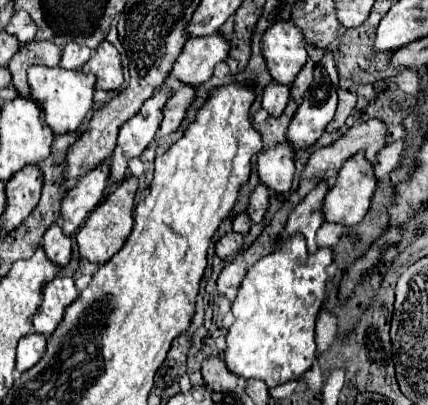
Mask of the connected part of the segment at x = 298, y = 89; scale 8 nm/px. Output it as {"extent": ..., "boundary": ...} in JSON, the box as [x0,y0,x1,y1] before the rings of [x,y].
{"extent":[290,60,316,100],"boundary":[[[308,60],[306,66],[302,68],[302,72],[296,76],[294,84],[290,86],[294,100],[300,100],[300,98],[304,96],[304,92],[310,88],[310,84],[312,84],[312,80],[314,80],[314,64],[316,64],[314,60]]]}

